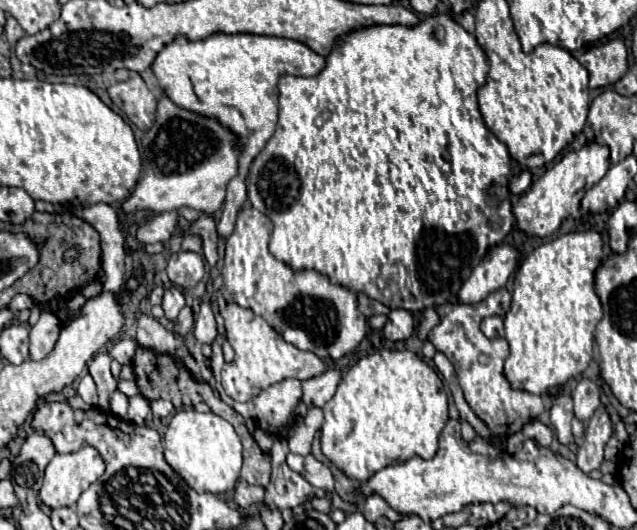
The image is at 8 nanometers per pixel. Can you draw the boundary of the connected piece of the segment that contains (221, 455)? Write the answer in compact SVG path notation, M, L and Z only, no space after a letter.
M180 410L172 416L164 434L164 460L198 494L224 494L234 490L242 468L242 444L232 424L216 414Z

